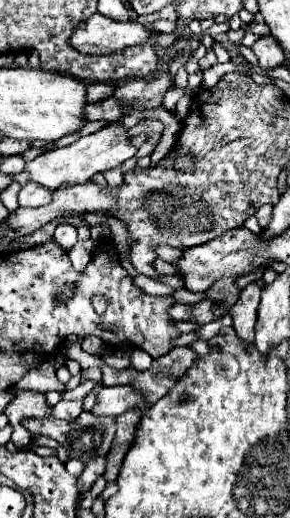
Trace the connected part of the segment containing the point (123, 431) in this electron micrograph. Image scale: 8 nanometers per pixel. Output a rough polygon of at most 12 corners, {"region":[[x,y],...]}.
{"region":[[142,409],[114,417],[116,437],[106,455],[104,479],[116,481],[134,441]]}

